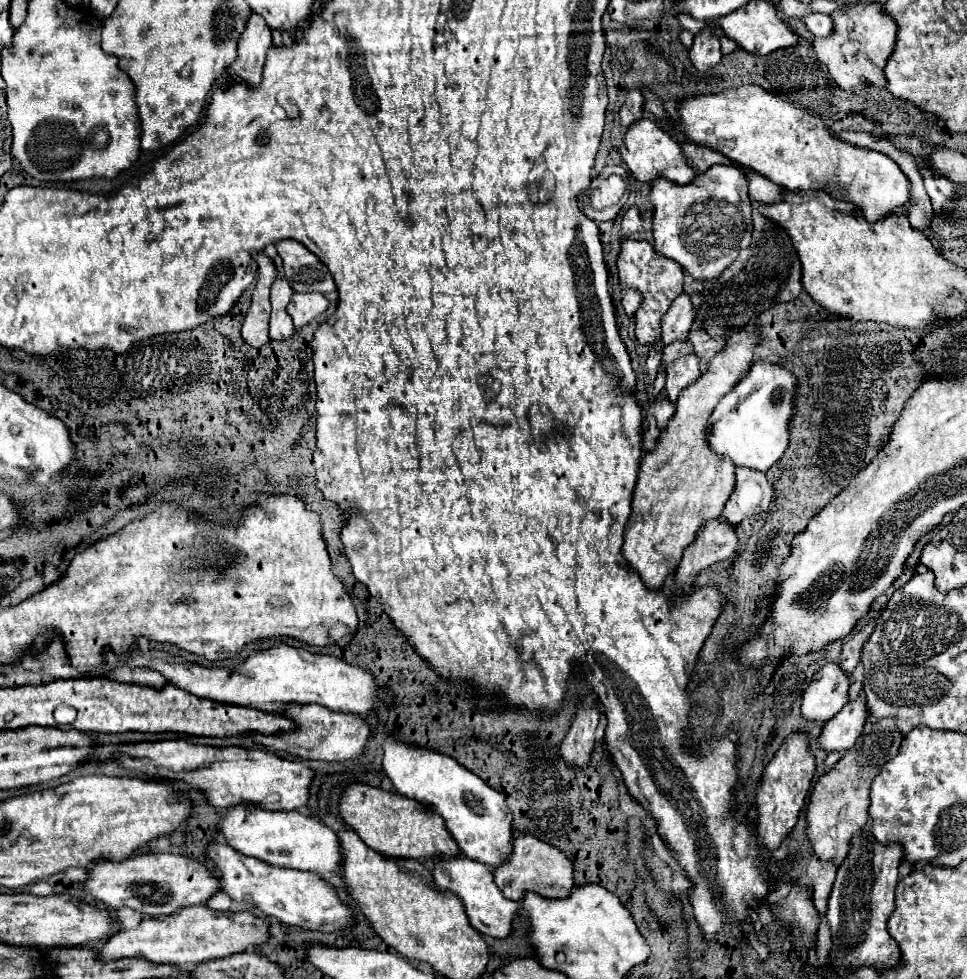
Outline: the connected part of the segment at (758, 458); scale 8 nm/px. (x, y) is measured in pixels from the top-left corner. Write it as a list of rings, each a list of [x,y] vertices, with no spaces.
[[[758,361],[750,367],[744,379],[726,393],[710,415],[708,447],[716,455],[734,461],[736,467],[768,471],[788,447],[788,421],[792,417],[792,393],[796,379],[780,365]]]

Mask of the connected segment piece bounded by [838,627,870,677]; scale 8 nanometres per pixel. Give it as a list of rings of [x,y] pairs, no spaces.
[[[870,627],[864,629],[864,631],[860,631],[860,633],[856,633],[856,635],[842,647],[842,655],[840,655],[838,665],[840,665],[840,669],[842,669],[848,677],[852,677],[852,671],[854,671],[854,667],[856,667],[858,661],[860,661],[862,645],[868,641],[868,637],[870,637]]]

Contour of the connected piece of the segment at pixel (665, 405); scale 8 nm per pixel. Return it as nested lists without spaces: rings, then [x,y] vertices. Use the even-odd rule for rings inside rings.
[[[660,391],[660,395],[654,399],[654,407],[652,409],[654,409],[652,413],[656,417],[658,429],[664,429],[666,423],[670,421],[670,417],[672,417],[672,413],[674,413],[674,405],[668,403],[668,397],[666,397],[664,391]]]

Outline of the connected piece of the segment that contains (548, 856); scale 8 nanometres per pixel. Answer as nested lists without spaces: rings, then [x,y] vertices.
[[[532,833],[514,837],[510,857],[504,861],[504,865],[494,867],[492,873],[494,873],[494,883],[508,899],[522,899],[526,891],[538,893],[542,897],[562,899],[562,897],[568,897],[570,889],[574,887],[572,863],[568,861],[568,857],[554,845],[536,839]]]

